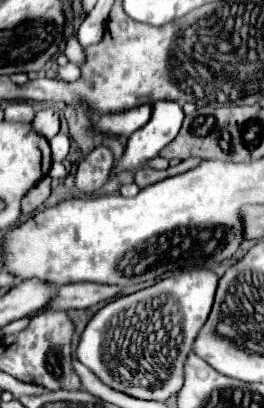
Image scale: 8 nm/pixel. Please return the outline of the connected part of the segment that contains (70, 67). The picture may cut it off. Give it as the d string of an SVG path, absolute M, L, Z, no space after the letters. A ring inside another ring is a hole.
M68 62L64 68L60 68L60 78L66 82L76 82L80 78L80 68Z

